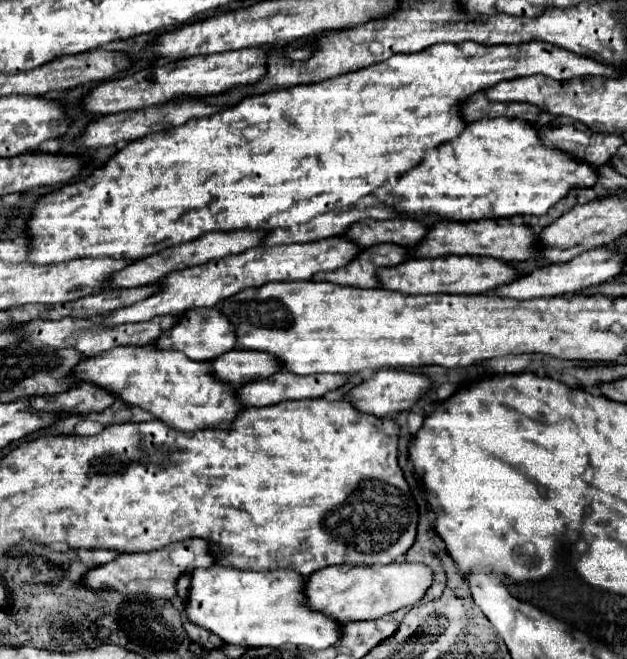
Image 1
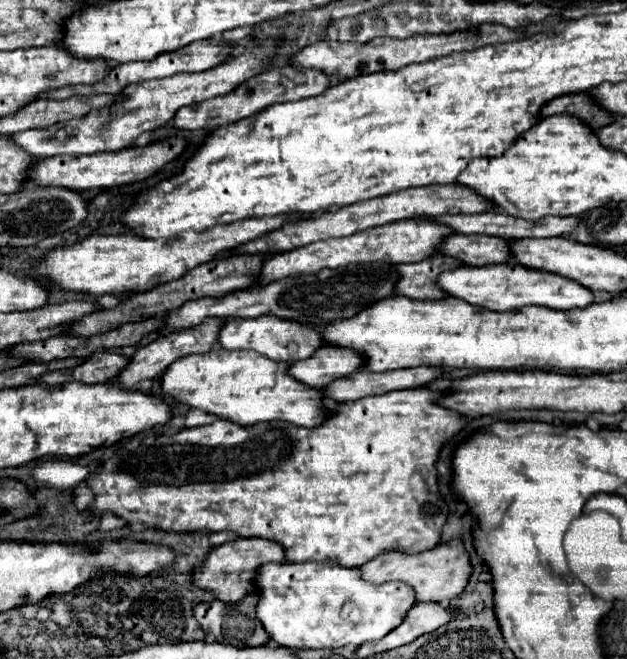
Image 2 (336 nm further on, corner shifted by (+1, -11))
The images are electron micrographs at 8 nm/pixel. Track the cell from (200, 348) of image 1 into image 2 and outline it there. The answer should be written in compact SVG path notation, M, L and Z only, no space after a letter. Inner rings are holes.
M264 315L258 319L230 319L220 331L220 345L228 351L252 349L274 361L300 361L300 359L308 359L316 349L326 345L326 341L322 339L320 331L308 325L290 319L278 319L276 315L270 317Z

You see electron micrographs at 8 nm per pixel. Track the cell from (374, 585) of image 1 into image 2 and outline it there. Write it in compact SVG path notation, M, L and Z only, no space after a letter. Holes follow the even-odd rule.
M450 539L426 553L382 553L368 561L366 565L360 567L362 577L370 583L388 583L388 581L404 581L410 587L414 587L418 601L434 601L434 603L448 603L454 597L458 597L472 575L472 565L470 565L470 555L464 547L462 539Z

